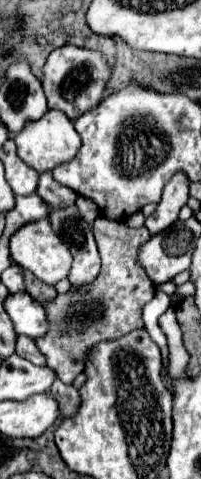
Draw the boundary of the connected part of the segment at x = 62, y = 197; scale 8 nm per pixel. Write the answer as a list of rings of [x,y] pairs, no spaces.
[[[45,172],[39,176],[39,186],[37,186],[37,194],[53,208],[63,208],[75,202],[77,194],[73,194],[73,190],[69,190],[67,186],[61,186],[59,182],[53,180],[51,172]]]

